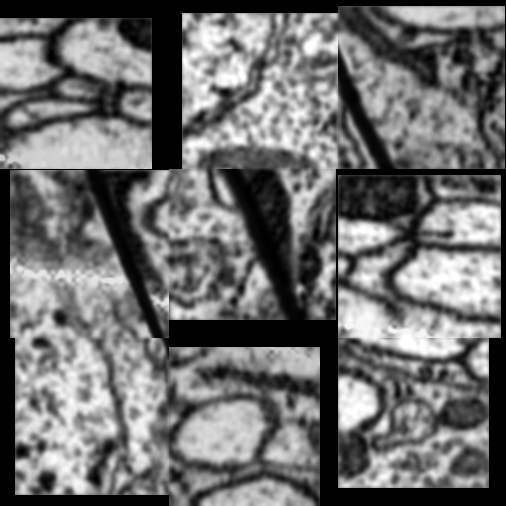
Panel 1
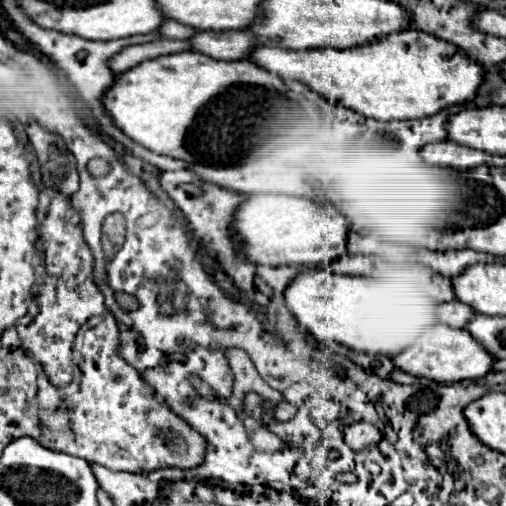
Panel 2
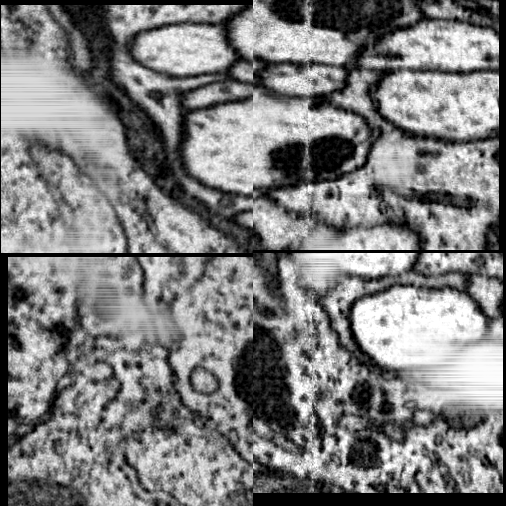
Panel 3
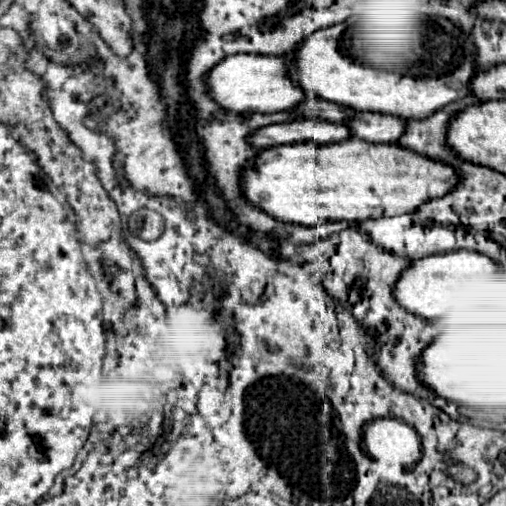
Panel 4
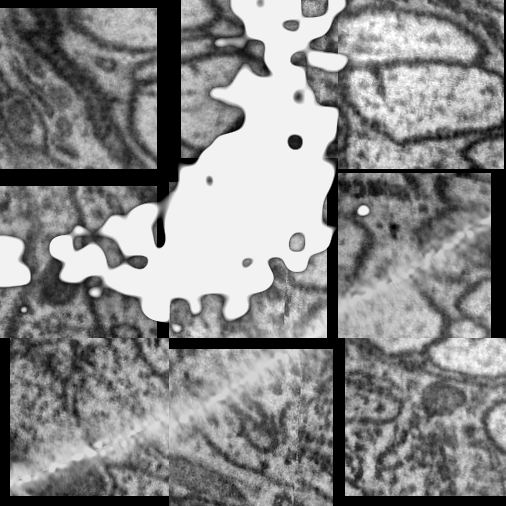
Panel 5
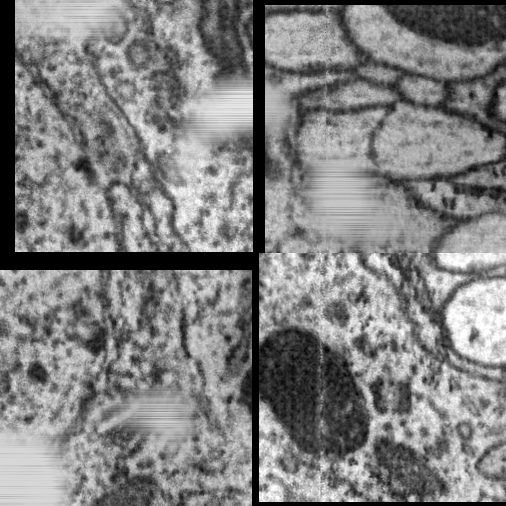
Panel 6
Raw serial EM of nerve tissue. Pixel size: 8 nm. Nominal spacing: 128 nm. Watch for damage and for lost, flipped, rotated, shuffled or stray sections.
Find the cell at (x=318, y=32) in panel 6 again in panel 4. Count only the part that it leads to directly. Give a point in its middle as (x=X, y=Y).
(x=249, y=84)

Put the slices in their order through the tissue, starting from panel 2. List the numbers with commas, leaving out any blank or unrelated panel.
2, 5, 3, 1, 4, 6

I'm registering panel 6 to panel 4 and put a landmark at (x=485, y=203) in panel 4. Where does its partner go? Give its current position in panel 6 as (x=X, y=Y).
(x=494, y=171)

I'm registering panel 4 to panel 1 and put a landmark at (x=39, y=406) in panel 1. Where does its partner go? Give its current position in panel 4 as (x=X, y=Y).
(x=11, y=306)

